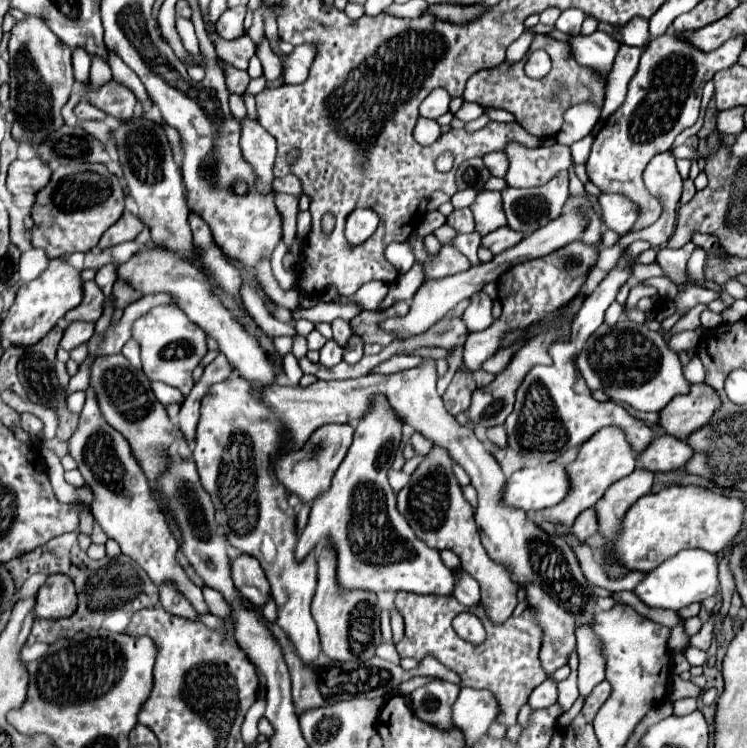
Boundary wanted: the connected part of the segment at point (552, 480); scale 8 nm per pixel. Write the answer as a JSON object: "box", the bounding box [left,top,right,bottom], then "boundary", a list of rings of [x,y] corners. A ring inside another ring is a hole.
{"box":[503,464,569,512],"boundary":[[[535,464],[513,472],[503,490],[503,504],[525,512],[555,506],[569,492],[565,468],[551,464]]]}

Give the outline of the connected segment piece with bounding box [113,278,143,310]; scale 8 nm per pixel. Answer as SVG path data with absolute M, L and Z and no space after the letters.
M117 278L117 282L115 282L115 286L113 286L113 294L115 294L115 306L117 308L127 308L131 302L137 302L143 294L141 292L137 292L129 282L125 282L123 278Z

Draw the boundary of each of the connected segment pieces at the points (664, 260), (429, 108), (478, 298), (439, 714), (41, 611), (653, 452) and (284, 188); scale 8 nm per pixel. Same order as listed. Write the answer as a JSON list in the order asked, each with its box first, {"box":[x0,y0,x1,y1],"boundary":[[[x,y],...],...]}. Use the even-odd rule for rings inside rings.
[{"box":[657,242,695,284],"boundary":[[[689,242],[685,244],[683,248],[679,250],[669,250],[669,248],[663,248],[659,254],[657,254],[657,262],[661,264],[661,268],[665,270],[665,276],[673,282],[683,282],[685,284],[685,266],[687,266],[687,260],[693,252],[695,244]]]},{"box":[421,88,451,120],"boundary":[[[435,88],[435,90],[421,102],[421,116],[423,116],[423,118],[429,118],[429,120],[435,120],[435,118],[439,118],[441,114],[449,112],[449,102],[451,102],[451,96],[447,94],[447,90]]]},{"box":[463,290,493,332],"boundary":[[[479,290],[477,294],[471,296],[471,304],[467,306],[467,310],[463,314],[463,320],[469,328],[469,332],[485,330],[491,324],[493,316],[491,316],[491,310],[487,310],[487,302],[491,302],[491,298],[483,290]]]},{"box":[407,680,459,730],"boundary":[[[433,680],[431,684],[413,690],[407,700],[415,712],[415,716],[439,730],[453,730],[453,718],[451,708],[457,700],[459,686],[445,682],[445,680]]]},{"box":[37,574,77,618],"boundary":[[[51,574],[37,592],[37,618],[69,618],[77,610],[73,580],[65,574]]]},{"box":[639,436,693,472],"boundary":[[[659,436],[651,440],[651,444],[639,454],[639,464],[653,472],[669,472],[679,470],[693,456],[693,448],[685,440],[677,440],[673,436]]]},{"box":[273,176,303,196],"boundary":[[[285,176],[285,178],[277,178],[273,182],[273,190],[277,192],[285,192],[285,194],[293,194],[293,196],[301,196],[303,190],[301,190],[301,182],[293,176]]]}]

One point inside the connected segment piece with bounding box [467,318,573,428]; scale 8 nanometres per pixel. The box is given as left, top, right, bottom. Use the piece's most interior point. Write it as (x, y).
(491, 404)

